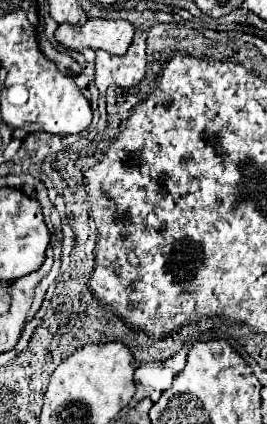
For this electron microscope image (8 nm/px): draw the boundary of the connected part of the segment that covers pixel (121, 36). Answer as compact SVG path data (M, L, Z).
M87 20L83 26L61 24L55 30L55 40L67 50L105 50L109 54L125 54L133 40L133 26L127 20Z

